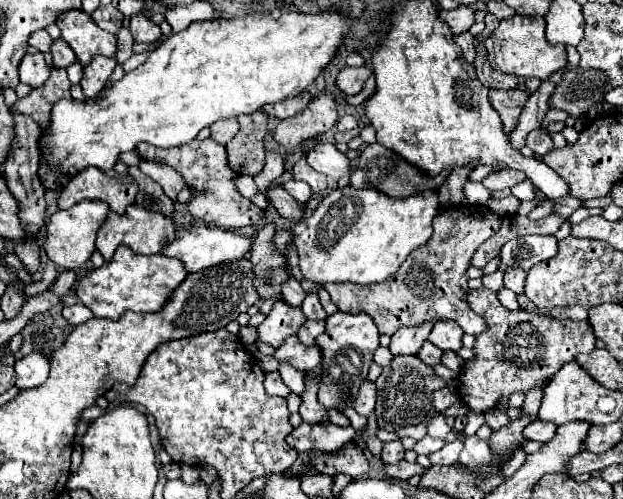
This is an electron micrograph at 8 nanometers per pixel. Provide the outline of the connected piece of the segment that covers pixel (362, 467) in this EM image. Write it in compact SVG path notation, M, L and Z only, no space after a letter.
M346 445L334 453L314 455L314 457L310 457L310 465L322 475L336 477L338 473L346 473L352 479L362 477L370 469L368 459L356 457L356 445Z

